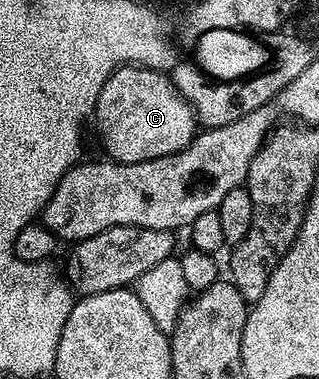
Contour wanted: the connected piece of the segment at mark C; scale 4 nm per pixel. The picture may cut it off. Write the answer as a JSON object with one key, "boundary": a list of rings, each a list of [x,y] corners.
{"boundary":[[[124,66],[115,73],[111,73],[107,85],[103,85],[103,93],[99,93],[96,119],[97,131],[101,134],[101,143],[105,146],[106,153],[109,154],[106,156],[115,163],[151,161],[155,157],[167,157],[171,153],[179,153],[199,131],[193,108],[177,92],[172,78],[164,71],[152,71],[151,68],[140,66]]]}

